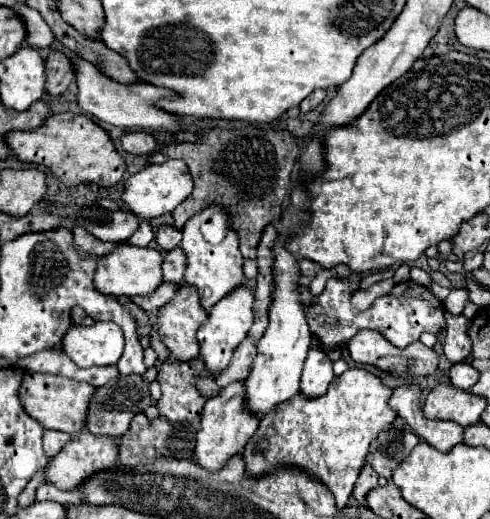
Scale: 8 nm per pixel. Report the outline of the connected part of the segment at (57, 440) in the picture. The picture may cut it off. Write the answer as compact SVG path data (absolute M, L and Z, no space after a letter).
M46 430L44 432L44 452L48 458L56 456L66 442L70 442L70 436L66 432L58 432L58 430Z

